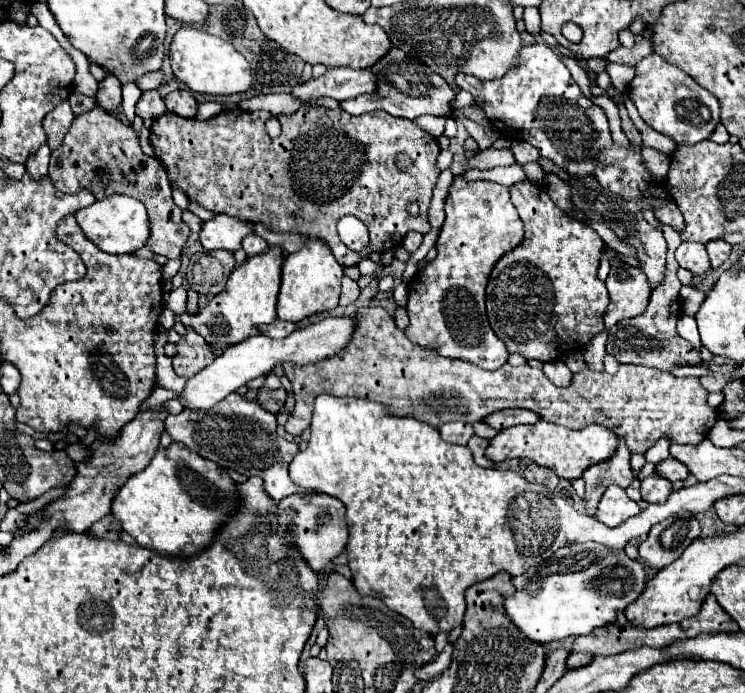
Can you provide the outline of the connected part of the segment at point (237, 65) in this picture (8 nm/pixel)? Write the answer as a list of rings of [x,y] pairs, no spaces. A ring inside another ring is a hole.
[[[187,26],[175,32],[169,46],[169,60],[175,78],[199,94],[239,94],[247,92],[253,82],[249,62],[229,42],[197,28]]]

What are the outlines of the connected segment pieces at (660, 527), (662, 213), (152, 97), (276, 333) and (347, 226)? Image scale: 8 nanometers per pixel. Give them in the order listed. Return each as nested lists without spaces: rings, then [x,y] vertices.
[[[679,512],[679,516],[671,516],[651,528],[647,540],[639,546],[639,556],[647,568],[661,570],[675,562],[699,534],[701,524],[695,514]]]
[[[669,202],[669,204],[661,206],[659,210],[655,210],[655,218],[667,226],[673,226],[677,232],[683,232],[683,228],[685,228],[685,220],[683,220],[679,208],[675,206],[675,202]]]
[[[156,90],[142,92],[141,98],[136,104],[135,113],[143,120],[155,118],[166,112],[164,100]]]
[[[275,320],[267,326],[259,326],[261,334],[263,336],[269,336],[269,338],[287,338],[293,330],[295,330],[295,324],[293,322],[283,322],[283,320]]]
[[[351,216],[339,220],[339,236],[347,246],[355,244],[355,250],[365,248],[369,242],[367,228],[357,218],[351,218]]]

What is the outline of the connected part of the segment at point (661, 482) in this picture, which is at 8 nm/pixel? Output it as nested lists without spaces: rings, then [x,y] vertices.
[[[651,474],[641,482],[641,498],[649,504],[663,504],[671,494],[671,484],[657,474]]]

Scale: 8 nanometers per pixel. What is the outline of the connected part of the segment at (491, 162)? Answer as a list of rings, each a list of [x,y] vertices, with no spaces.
[[[479,150],[475,156],[471,156],[467,160],[465,168],[479,168],[479,170],[487,170],[487,168],[495,168],[495,166],[511,166],[515,164],[515,156],[511,150]]]

